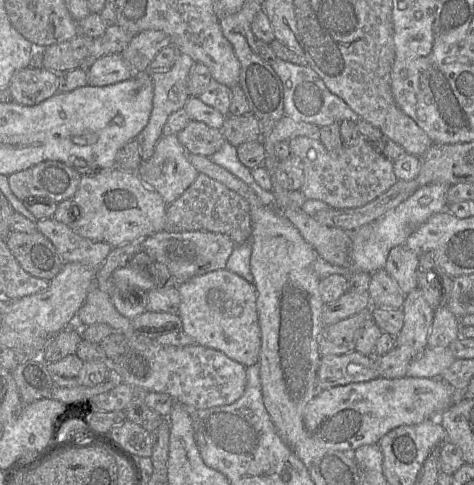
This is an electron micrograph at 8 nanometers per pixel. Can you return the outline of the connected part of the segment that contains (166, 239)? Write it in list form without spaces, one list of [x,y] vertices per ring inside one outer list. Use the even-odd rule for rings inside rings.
[[[163,230],[141,240],[141,249],[150,258],[167,267],[173,285],[180,285],[193,277],[225,268],[235,246],[228,236],[209,231]]]

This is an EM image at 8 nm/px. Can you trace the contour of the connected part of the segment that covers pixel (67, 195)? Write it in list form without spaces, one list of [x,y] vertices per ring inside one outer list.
[[[47,160],[8,176],[13,194],[21,201],[28,197],[48,197],[60,203],[72,199],[82,174],[62,162]]]

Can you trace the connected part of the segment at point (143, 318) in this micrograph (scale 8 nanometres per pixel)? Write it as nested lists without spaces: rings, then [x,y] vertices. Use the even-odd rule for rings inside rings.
[[[145,311],[131,320],[136,336],[155,340],[167,331],[181,330],[181,319],[177,313]]]

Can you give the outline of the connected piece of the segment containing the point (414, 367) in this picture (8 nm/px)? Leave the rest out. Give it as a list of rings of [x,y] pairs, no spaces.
[[[449,347],[425,348],[425,350],[409,364],[407,377],[441,378],[442,372],[457,358]]]

